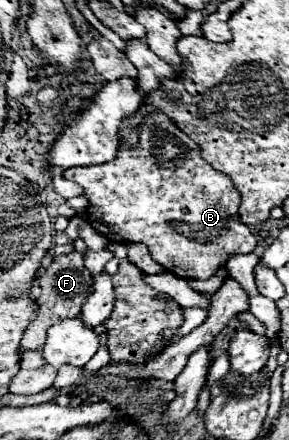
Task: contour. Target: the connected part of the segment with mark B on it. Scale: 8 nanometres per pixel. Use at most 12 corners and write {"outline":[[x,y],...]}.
{"outline":[[162,111],[70,167],[90,225],[210,279],[256,235],[232,179]]}

